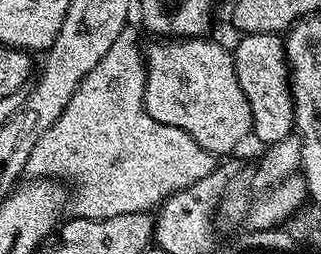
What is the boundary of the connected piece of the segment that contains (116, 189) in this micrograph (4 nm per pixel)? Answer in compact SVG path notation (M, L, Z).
M133 29L125 30L117 38L115 45L111 45L111 49L107 49L103 61L99 61L99 65L95 65L95 69L91 69L91 73L87 73L87 77L83 77L83 81L75 89L67 109L63 109L59 121L55 121L55 125L51 125L51 129L47 129L47 133L43 133L43 137L39 137L39 141L35 141L35 149L31 149L31 157L27 157L27 165L23 169L26 176L35 179L52 179L68 185L71 190L67 195L67 211L70 216L79 219L110 219L111 217L123 217L123 213L152 212L168 195L174 195L177 191L195 185L195 181L203 181L203 177L210 175L213 170L215 170L215 156L207 149L203 149L203 145L199 145L199 141L195 141L187 133L183 133L183 129L175 129L175 125L163 125L159 121L155 121L155 117L151 117L151 113L147 113L145 108L145 56L142 44L137 44L137 35Z

